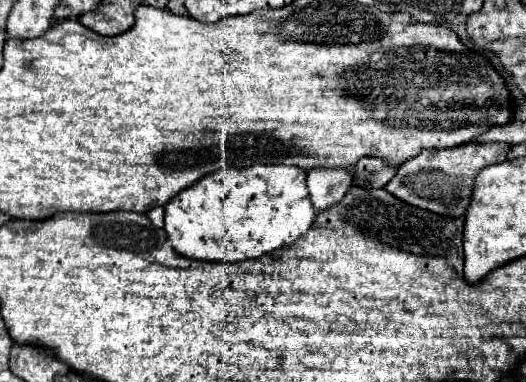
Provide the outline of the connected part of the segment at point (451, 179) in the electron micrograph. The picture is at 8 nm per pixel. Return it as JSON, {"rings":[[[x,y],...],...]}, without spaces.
{"rings":[[[467,142],[453,148],[443,150],[421,150],[419,156],[409,158],[409,162],[401,164],[397,174],[387,182],[387,190],[399,200],[431,210],[435,214],[447,214],[453,218],[463,218],[465,210],[473,196],[473,186],[477,174],[491,164],[505,162],[509,152],[509,144],[499,142]]]}

